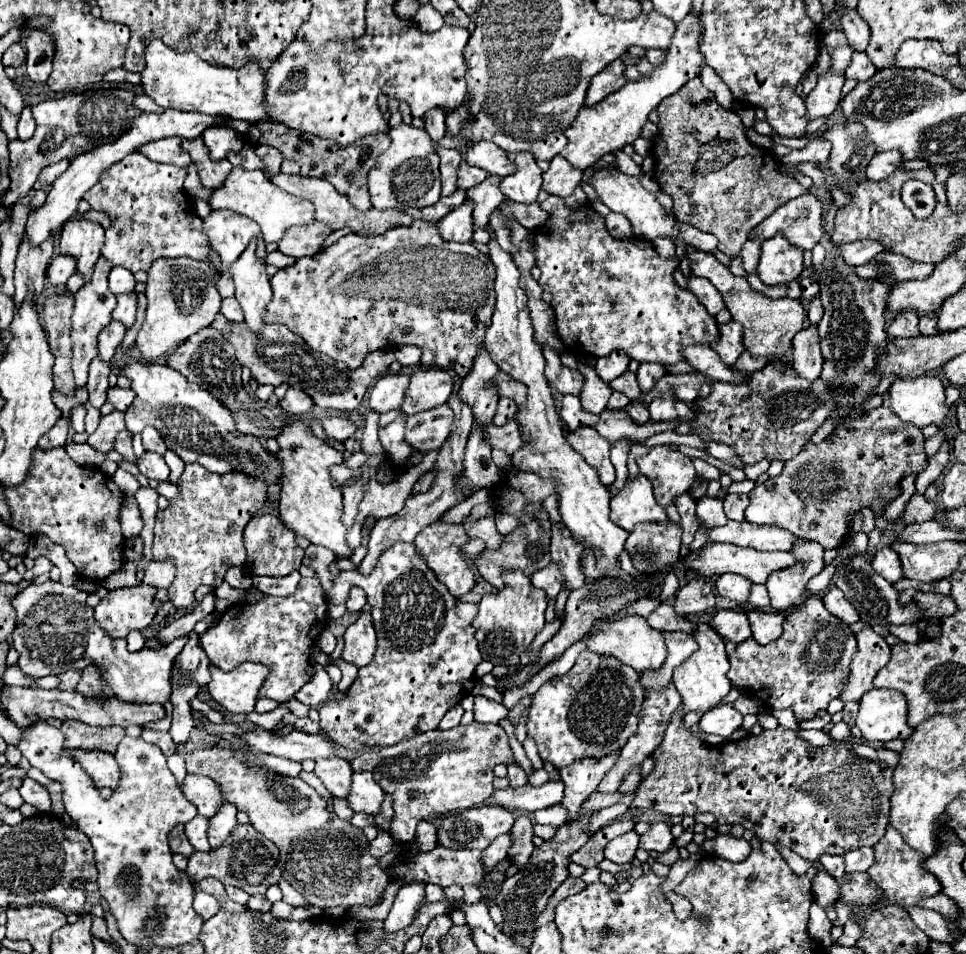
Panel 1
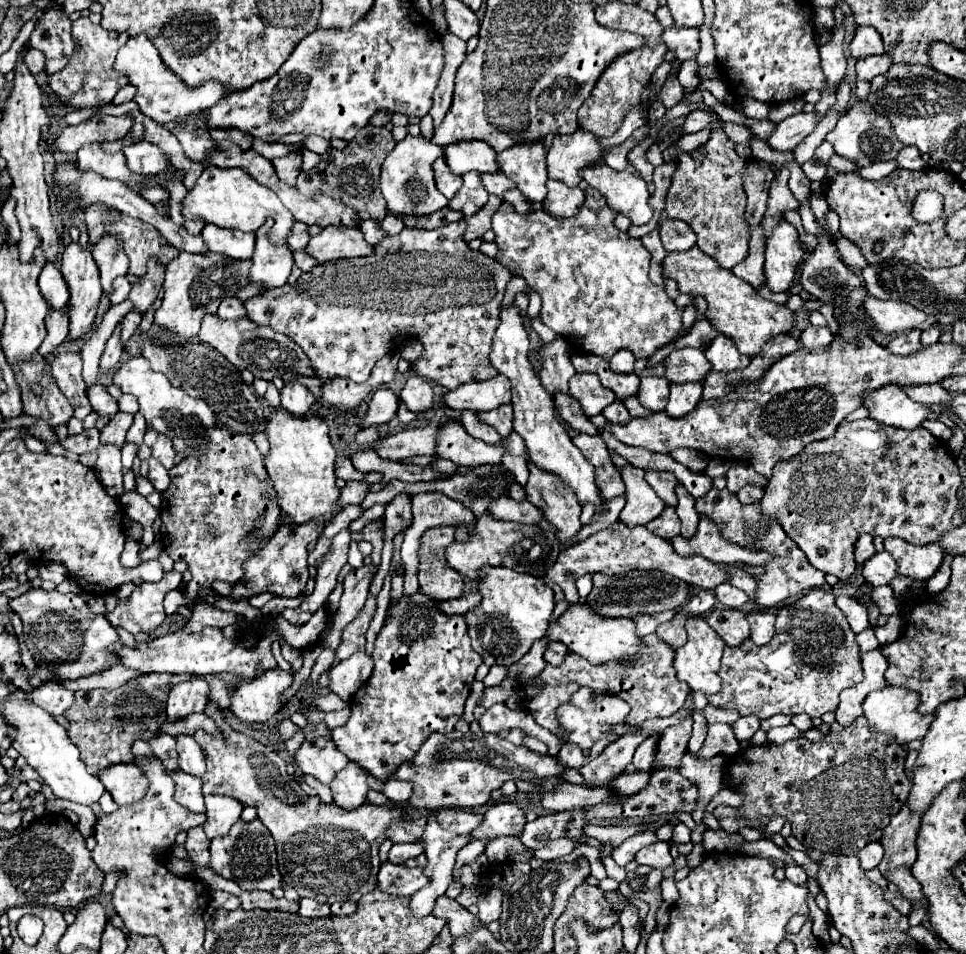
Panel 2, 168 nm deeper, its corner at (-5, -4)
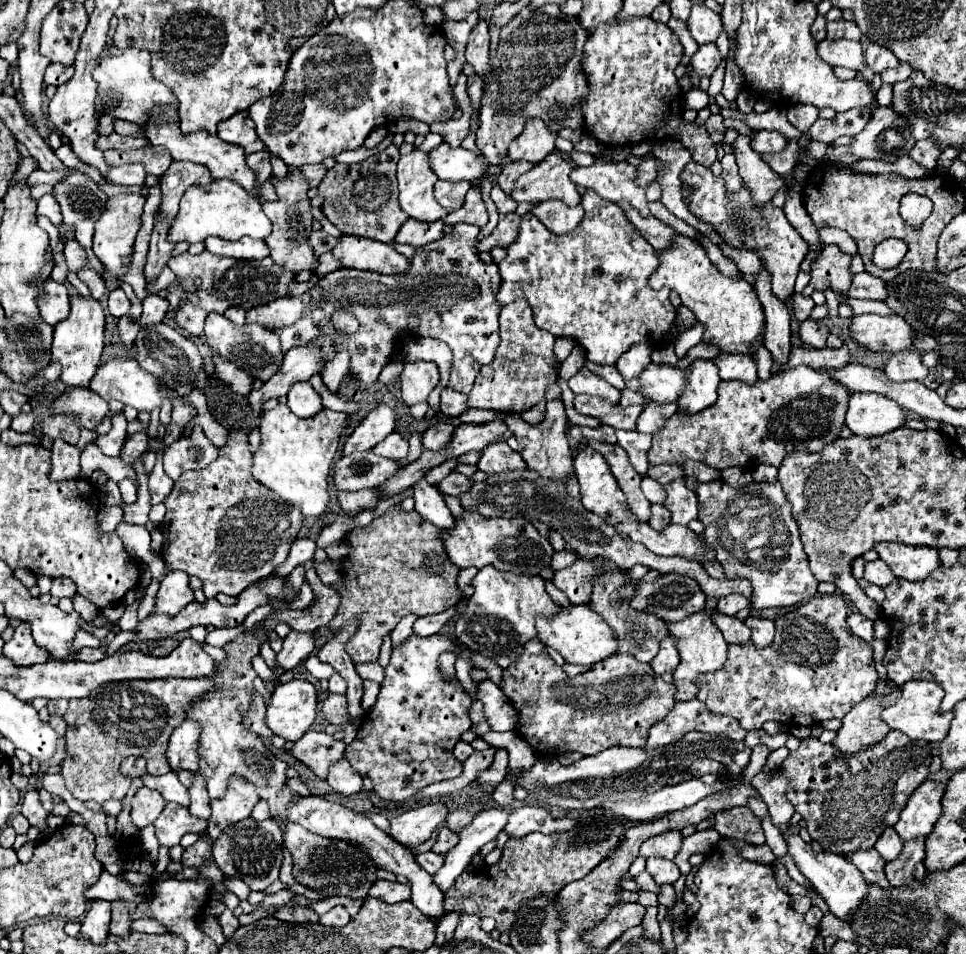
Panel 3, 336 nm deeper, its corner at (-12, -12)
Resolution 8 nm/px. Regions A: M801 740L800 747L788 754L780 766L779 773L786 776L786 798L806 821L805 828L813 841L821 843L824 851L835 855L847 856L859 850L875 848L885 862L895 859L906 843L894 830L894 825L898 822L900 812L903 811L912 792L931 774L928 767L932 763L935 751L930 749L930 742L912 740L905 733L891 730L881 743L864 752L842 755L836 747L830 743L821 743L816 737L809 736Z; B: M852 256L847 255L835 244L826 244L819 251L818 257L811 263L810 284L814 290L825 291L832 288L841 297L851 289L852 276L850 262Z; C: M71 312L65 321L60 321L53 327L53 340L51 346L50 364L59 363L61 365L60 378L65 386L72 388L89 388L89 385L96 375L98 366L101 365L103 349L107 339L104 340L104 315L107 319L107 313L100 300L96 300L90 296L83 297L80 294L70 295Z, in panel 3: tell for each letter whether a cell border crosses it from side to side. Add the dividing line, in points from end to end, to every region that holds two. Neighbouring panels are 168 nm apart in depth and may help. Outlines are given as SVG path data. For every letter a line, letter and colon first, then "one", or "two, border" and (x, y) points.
A: two, border (893, 826), (888, 825), (881, 832), (874, 843), (875, 847)
B: one
C: one

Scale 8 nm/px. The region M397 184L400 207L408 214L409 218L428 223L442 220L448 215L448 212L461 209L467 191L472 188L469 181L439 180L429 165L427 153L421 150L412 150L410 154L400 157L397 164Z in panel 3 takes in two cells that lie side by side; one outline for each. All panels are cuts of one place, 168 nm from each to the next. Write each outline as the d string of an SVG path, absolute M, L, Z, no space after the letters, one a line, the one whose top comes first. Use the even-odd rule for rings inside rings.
M412 150L400 157L397 164L398 200L409 218L430 223L448 215L435 199L434 185L438 180L429 165L427 153Z
M438 180L434 185L434 195L440 206L444 207L446 211L452 212L462 208L467 191L471 188L469 181L448 182Z

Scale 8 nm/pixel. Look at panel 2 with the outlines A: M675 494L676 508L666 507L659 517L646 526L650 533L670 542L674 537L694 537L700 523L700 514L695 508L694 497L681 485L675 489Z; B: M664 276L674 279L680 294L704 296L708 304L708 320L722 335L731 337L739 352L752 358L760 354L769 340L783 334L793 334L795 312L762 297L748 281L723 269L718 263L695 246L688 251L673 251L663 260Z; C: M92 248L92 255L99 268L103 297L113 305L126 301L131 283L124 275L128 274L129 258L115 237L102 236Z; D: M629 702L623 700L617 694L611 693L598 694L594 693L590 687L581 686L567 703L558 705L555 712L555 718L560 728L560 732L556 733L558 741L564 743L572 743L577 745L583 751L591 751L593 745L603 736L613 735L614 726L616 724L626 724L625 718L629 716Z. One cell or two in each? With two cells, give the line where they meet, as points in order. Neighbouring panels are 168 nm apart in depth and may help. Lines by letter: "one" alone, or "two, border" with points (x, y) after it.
A: two, border (675, 508), (674, 510), (680, 518), (681, 535)
B: one
C: two, border (123, 276), (119, 275), (112, 282), (110, 298)
D: one

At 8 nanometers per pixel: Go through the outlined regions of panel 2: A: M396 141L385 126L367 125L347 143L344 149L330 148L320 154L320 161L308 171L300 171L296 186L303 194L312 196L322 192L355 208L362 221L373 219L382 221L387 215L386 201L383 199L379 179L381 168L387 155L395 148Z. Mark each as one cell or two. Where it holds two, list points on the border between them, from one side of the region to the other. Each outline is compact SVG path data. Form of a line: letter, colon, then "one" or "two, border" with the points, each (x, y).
A: one

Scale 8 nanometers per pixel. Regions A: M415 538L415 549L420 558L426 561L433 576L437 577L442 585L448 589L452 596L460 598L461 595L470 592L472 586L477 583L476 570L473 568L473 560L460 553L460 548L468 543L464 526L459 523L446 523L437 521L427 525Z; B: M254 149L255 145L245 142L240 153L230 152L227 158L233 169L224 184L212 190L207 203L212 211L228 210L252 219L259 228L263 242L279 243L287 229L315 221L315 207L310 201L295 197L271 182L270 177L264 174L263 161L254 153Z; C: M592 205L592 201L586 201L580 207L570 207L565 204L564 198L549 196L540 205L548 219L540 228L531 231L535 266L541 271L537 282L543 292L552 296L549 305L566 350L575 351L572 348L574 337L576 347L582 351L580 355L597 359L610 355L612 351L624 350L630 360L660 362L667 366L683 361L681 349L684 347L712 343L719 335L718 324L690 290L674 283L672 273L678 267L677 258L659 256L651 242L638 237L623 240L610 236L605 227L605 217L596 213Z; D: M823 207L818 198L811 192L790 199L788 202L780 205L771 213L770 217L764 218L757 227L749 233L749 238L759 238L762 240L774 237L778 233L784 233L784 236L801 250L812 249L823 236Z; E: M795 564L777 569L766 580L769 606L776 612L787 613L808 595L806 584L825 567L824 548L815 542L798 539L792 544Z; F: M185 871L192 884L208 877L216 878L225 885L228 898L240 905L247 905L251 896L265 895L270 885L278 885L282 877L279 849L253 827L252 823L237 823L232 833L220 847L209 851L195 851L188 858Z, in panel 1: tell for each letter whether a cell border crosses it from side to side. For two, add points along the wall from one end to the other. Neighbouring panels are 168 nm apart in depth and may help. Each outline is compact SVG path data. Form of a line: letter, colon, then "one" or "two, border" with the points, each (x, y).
A: one
B: two, border (233, 166), (238, 165), (249, 170), (260, 169), (263, 172)
C: one
D: one
E: one
F: two, border (225, 885), (232, 884), (251, 895)

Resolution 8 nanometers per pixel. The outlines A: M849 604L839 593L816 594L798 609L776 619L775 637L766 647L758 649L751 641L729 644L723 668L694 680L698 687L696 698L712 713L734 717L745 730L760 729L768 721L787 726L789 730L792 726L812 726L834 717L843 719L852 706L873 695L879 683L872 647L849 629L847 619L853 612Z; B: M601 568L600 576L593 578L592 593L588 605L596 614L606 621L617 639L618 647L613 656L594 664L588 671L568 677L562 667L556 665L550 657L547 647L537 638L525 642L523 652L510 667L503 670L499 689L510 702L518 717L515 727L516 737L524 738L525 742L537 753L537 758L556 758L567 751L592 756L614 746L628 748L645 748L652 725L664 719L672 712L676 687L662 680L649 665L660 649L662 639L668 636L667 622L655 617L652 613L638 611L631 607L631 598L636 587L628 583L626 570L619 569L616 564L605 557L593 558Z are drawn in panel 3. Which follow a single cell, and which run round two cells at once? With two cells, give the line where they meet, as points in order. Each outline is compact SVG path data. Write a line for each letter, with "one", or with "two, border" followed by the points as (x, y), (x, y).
A: one
B: two, border (615, 654), (629, 653), (638, 660), (649, 663)

